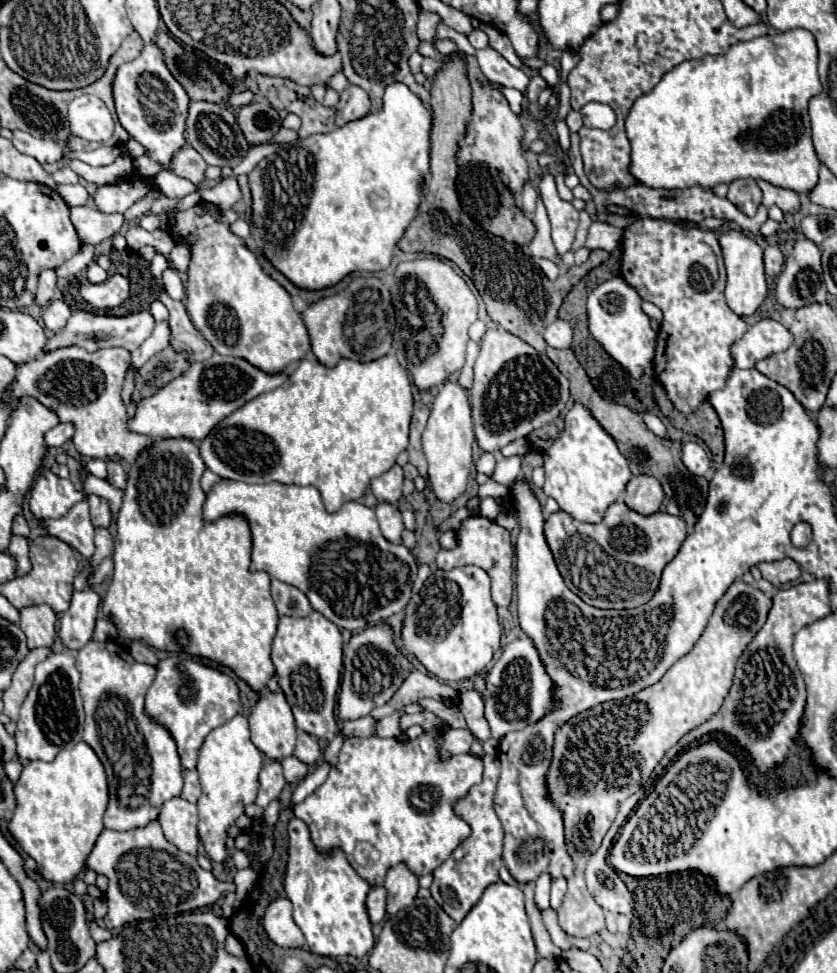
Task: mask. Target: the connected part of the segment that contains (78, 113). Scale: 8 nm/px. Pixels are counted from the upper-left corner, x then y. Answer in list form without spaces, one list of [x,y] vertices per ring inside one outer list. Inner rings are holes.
[[[90,96],[74,98],[68,118],[74,136],[86,140],[108,140],[112,136],[112,122],[106,122],[106,106],[90,106]]]

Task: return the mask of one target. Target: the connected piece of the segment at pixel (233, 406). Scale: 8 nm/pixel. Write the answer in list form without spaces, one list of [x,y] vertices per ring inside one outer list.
[[[212,354],[208,360],[194,362],[184,376],[172,380],[154,396],[142,400],[136,406],[134,418],[128,420],[128,428],[150,438],[190,438],[200,442],[222,418],[238,410],[238,406],[244,406],[258,394],[282,386],[286,378],[288,372],[268,374],[244,358]]]

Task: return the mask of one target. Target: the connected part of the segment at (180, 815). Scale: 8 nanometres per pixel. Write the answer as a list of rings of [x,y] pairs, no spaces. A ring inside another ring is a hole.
[[[182,796],[170,798],[162,804],[158,822],[164,830],[164,836],[170,844],[180,848],[182,852],[188,852],[196,856],[198,850],[198,812],[196,804],[186,802]]]

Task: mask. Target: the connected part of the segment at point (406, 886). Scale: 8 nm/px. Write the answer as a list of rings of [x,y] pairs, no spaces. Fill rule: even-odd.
[[[402,862],[388,870],[384,888],[388,890],[388,912],[396,914],[414,902],[418,894],[418,876]]]

